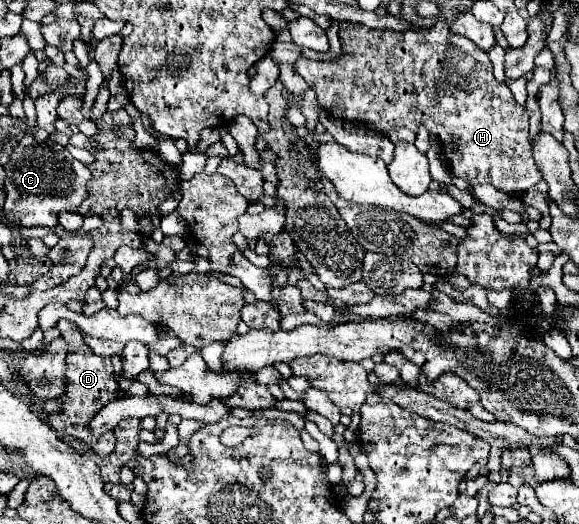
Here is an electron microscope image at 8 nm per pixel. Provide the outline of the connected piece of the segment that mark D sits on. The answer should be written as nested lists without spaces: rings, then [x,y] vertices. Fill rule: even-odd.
[[[60,320],[58,328],[62,332],[62,338],[68,342],[68,372],[66,372],[66,394],[60,398],[62,404],[62,414],[50,414],[48,424],[50,428],[54,428],[58,432],[58,436],[72,436],[78,438],[82,442],[86,442],[96,454],[100,456],[108,456],[114,448],[114,434],[104,434],[100,438],[92,436],[88,428],[88,420],[94,416],[94,412],[98,412],[104,404],[112,402],[118,398],[118,382],[116,378],[112,378],[112,362],[110,358],[104,356],[96,356],[92,350],[88,350],[88,346],[82,340],[82,332],[76,328],[76,324],[68,322],[68,320]]]

